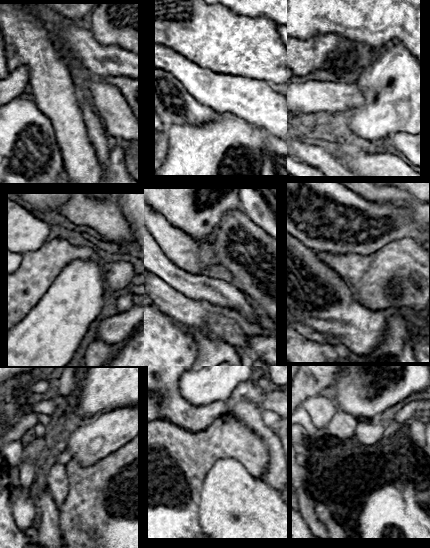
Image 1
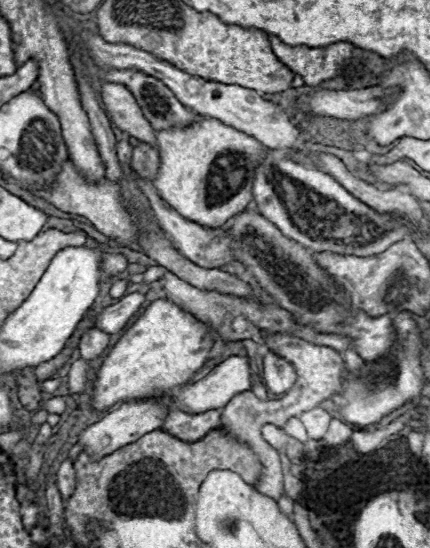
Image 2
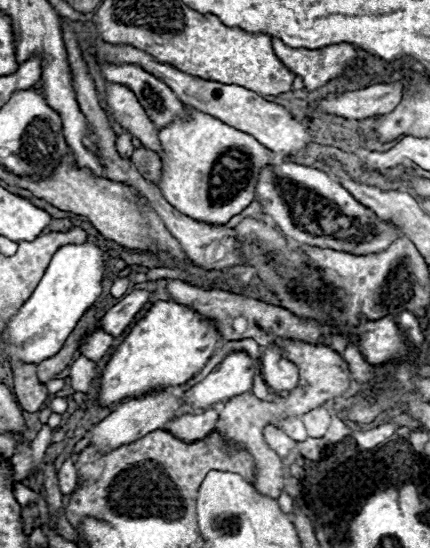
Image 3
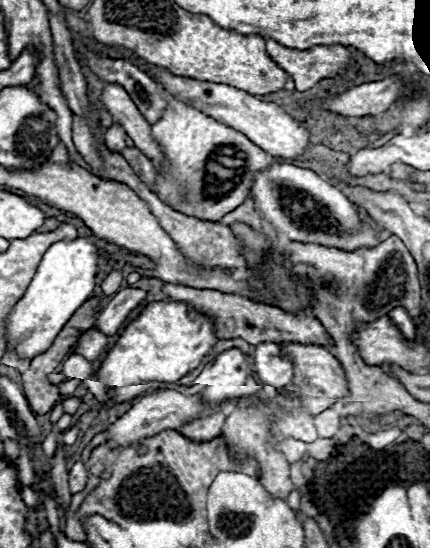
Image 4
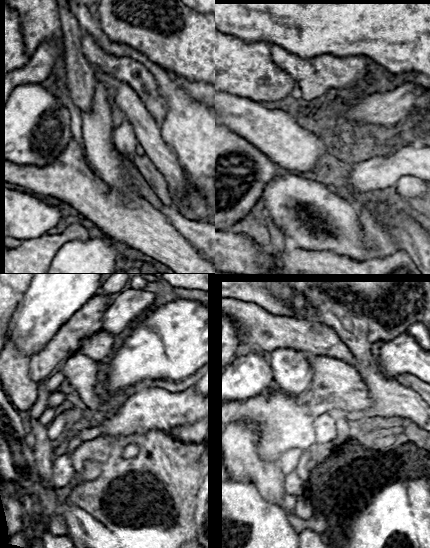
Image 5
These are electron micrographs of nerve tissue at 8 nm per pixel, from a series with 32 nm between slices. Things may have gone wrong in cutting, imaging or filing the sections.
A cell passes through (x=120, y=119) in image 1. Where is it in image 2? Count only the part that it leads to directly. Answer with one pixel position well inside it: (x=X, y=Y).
(x=122, y=105)

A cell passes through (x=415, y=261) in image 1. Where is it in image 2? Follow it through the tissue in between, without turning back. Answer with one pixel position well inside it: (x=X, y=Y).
(x=402, y=279)

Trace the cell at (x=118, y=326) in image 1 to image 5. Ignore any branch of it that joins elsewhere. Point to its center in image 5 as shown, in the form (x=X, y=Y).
(x=132, y=303)

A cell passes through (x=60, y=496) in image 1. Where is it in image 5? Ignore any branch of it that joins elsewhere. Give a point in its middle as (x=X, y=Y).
(x=63, y=471)

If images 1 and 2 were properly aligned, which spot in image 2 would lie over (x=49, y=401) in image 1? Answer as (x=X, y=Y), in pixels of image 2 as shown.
(x=55, y=399)

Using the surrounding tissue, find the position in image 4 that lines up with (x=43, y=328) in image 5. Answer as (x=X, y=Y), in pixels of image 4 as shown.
(x=47, y=326)

